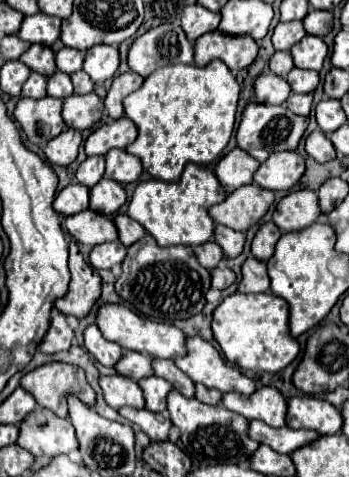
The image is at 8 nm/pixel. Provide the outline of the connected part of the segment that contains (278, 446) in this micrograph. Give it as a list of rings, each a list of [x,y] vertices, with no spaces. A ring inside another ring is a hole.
[[[249,421],[249,437],[263,443],[263,445],[269,445],[277,453],[287,453],[287,455],[291,455],[293,451],[319,439],[317,431],[289,429],[289,427],[275,429],[263,421]]]

